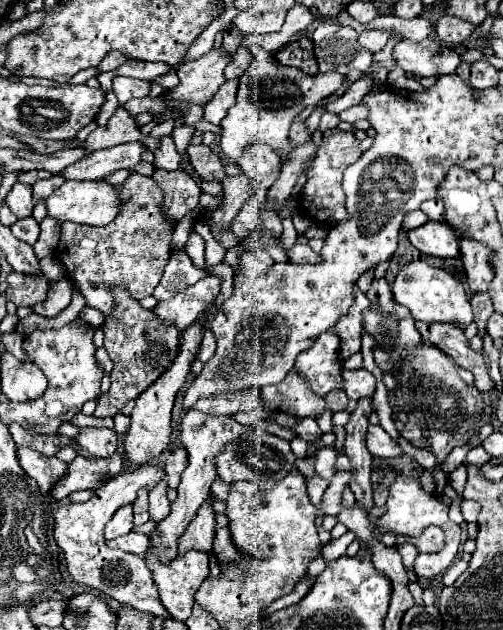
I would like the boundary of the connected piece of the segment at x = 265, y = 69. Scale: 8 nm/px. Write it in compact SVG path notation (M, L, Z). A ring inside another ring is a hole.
M249 46L251 64L239 78L237 90L237 104L229 108L227 116L221 122L221 148L229 156L229 160L237 162L243 154L243 148L255 142L265 142L273 150L279 150L289 144L289 126L293 124L295 116L311 104L321 102L323 98L331 96L343 82L339 72L327 72L317 76L307 76L297 68L283 66L275 60L275 56L267 54L259 46Z

